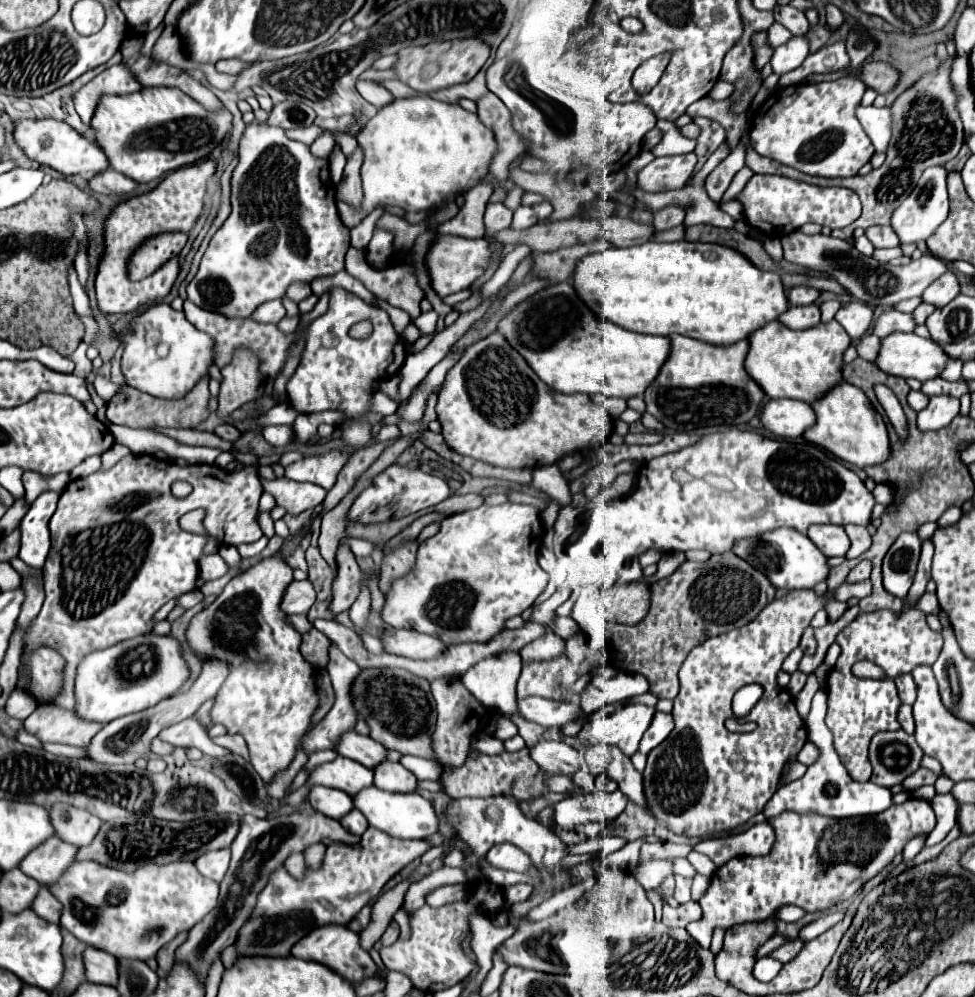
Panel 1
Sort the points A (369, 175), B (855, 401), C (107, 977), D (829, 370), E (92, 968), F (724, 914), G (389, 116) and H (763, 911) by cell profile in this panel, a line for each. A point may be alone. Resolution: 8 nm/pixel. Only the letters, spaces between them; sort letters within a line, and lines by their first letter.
A G
B
C E
D
F H

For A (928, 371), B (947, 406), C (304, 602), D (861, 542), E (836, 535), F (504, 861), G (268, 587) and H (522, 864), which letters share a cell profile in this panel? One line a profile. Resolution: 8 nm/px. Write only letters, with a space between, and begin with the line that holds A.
A
B
C
D
E
F H
G

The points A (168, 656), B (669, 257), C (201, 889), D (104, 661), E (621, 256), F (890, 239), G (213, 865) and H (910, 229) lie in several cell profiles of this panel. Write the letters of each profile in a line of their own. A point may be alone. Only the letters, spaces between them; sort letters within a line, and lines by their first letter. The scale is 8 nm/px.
A D
B E
C
F
G
H

